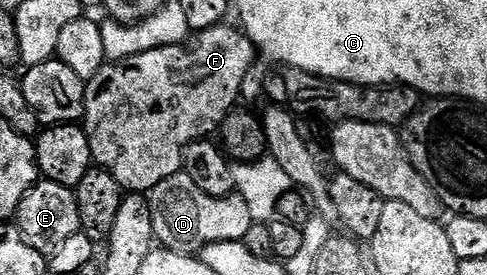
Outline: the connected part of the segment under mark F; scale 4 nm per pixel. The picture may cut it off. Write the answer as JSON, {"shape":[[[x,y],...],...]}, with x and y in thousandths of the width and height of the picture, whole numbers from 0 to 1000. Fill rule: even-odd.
{"shape":[[[472,87],[417,105],[388,156],[228,222],[177,298],[172,465],[193,567],[191,596],[224,622],[261,705],[306,705],[310,687],[337,665],[337,651],[353,651],[353,636],[376,625],[386,531],[446,487],[472,400],[483,393],[493,353],[493,302],[515,262],[520,236],[513,233],[526,211],[526,182],[503,116],[487,87]]]}

